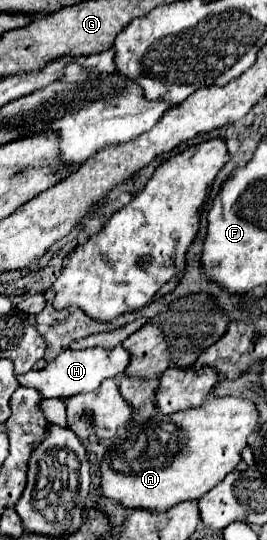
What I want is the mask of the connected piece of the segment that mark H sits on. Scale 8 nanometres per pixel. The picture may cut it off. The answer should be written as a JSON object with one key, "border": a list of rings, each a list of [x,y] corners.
{"border":[[[117,346],[115,350],[99,350],[99,348],[65,350],[43,370],[31,370],[23,376],[17,376],[17,380],[21,386],[35,388],[43,398],[67,398],[79,392],[95,390],[105,378],[115,378],[119,372],[125,370],[127,362],[129,362],[129,354],[123,346]]]}

